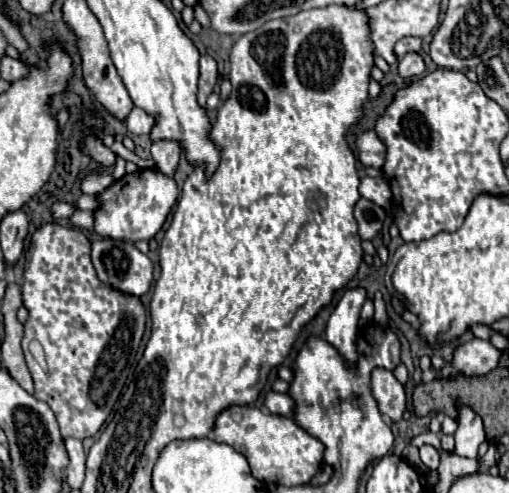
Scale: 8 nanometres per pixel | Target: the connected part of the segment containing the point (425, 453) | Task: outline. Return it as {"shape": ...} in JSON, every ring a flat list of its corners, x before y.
{"shape":[[422,445,420,447,420,457,422,457,422,463,428,469,438,469,438,451,432,445]]}

